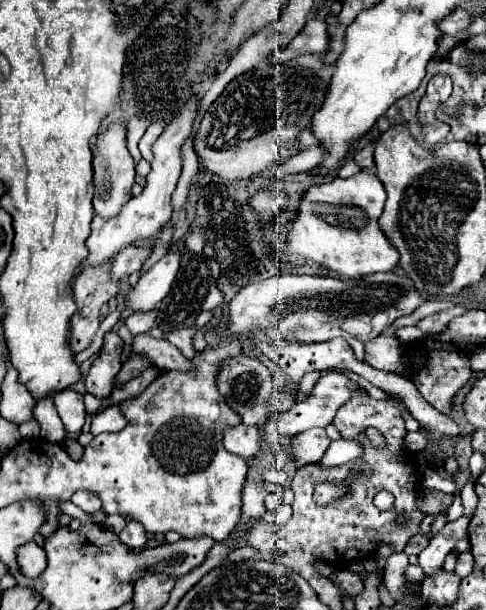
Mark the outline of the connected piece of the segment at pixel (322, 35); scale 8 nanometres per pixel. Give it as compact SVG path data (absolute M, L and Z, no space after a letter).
M314 16L294 36L294 40L290 40L288 46L282 46L280 50L276 50L268 58L268 62L270 64L280 64L280 62L286 62L286 60L302 56L302 54L324 54L326 46L328 46L326 22L322 18L318 18L318 16Z

